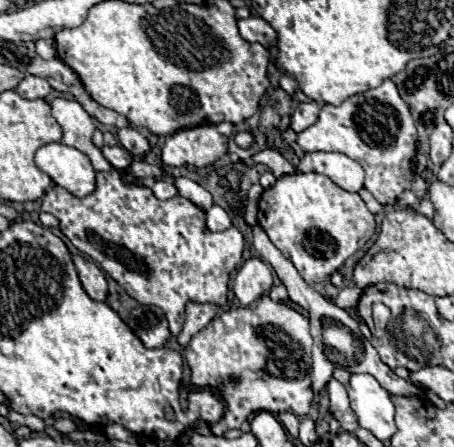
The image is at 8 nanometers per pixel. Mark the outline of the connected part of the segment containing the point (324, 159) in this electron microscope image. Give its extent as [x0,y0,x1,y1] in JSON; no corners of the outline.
[297,152,365,192]

